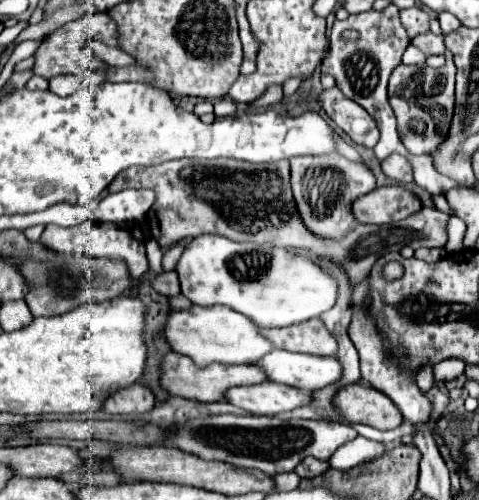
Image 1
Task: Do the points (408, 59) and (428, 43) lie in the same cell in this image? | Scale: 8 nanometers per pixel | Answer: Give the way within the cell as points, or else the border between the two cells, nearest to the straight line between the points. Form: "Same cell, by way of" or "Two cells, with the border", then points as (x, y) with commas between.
Two cells, with the border (410, 44), (414, 45), (415, 47), (417, 47), (417, 49), (420, 49), (421, 51), (423, 51), (423, 53), (425, 53), (425, 55), (428, 56)

